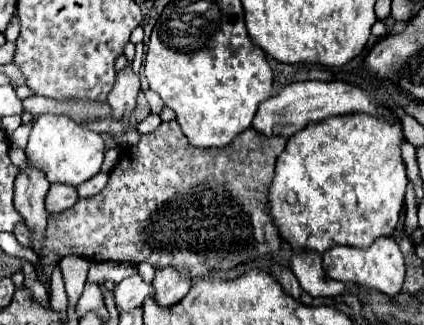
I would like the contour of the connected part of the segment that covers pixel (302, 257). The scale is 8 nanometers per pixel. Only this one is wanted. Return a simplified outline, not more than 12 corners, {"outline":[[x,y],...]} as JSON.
{"outline":[[295,252],[291,270],[311,296],[337,296],[343,282],[327,280],[321,254]]}

